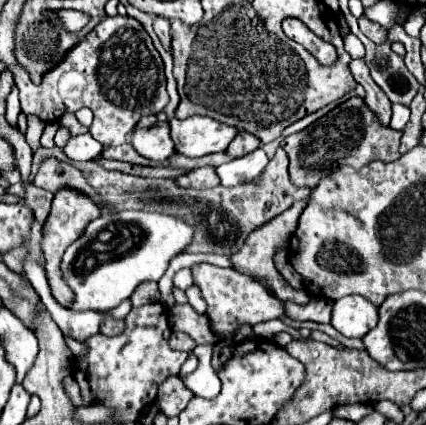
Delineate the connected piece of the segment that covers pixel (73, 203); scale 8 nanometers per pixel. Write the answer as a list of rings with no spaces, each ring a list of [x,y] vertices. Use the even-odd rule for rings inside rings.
[[[60,188],[60,192],[54,194],[52,210],[50,210],[50,216],[48,216],[46,224],[44,224],[42,250],[44,250],[44,258],[46,258],[44,268],[46,268],[46,274],[48,274],[48,282],[50,282],[52,294],[54,294],[54,298],[62,306],[68,306],[70,304],[72,292],[66,286],[66,282],[62,280],[62,274],[60,274],[60,258],[62,258],[64,250],[84,232],[86,224],[90,224],[98,216],[100,216],[100,208],[92,200],[88,200],[88,196],[80,196],[80,192],[72,192],[72,188]]]

